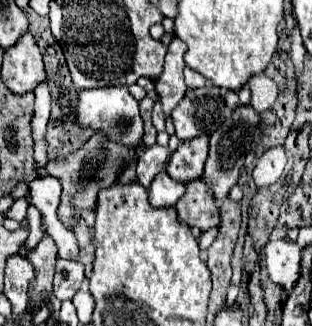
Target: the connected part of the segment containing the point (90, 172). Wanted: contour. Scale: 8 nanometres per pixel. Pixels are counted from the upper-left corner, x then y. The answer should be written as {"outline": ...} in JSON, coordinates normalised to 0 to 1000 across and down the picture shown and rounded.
{"outline":[[[314,405],[314,411],[301,411],[256,460],[231,466],[224,479],[192,485],[192,491],[160,491],[141,521],[128,521],[128,515],[115,509],[115,521],[122,521],[128,540],[147,540],[147,534],[154,534],[154,540],[173,540],[173,546],[186,546],[192,564],[199,564],[199,607],[192,607],[192,638],[186,638],[186,669],[192,669],[192,681],[199,681],[212,699],[231,699],[237,681],[256,669],[256,644],[263,644],[263,638],[295,638],[295,644],[301,644],[314,583],[321,583],[327,571],[353,571],[365,552],[378,552],[378,540],[391,534],[397,509],[423,491],[423,479],[429,479],[429,454],[404,454],[404,448],[391,448],[391,442],[346,436],[346,429],[333,429],[327,411]]]}

